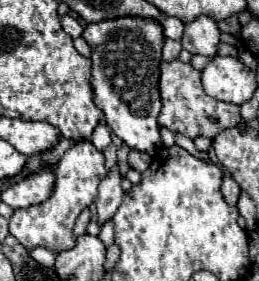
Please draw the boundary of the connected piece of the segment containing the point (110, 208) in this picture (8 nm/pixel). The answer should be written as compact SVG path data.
M115 165L109 169L107 177L101 179L101 183L99 183L99 195L95 199L99 225L103 225L107 219L111 219L121 203L123 203L121 173L119 173L119 165Z

